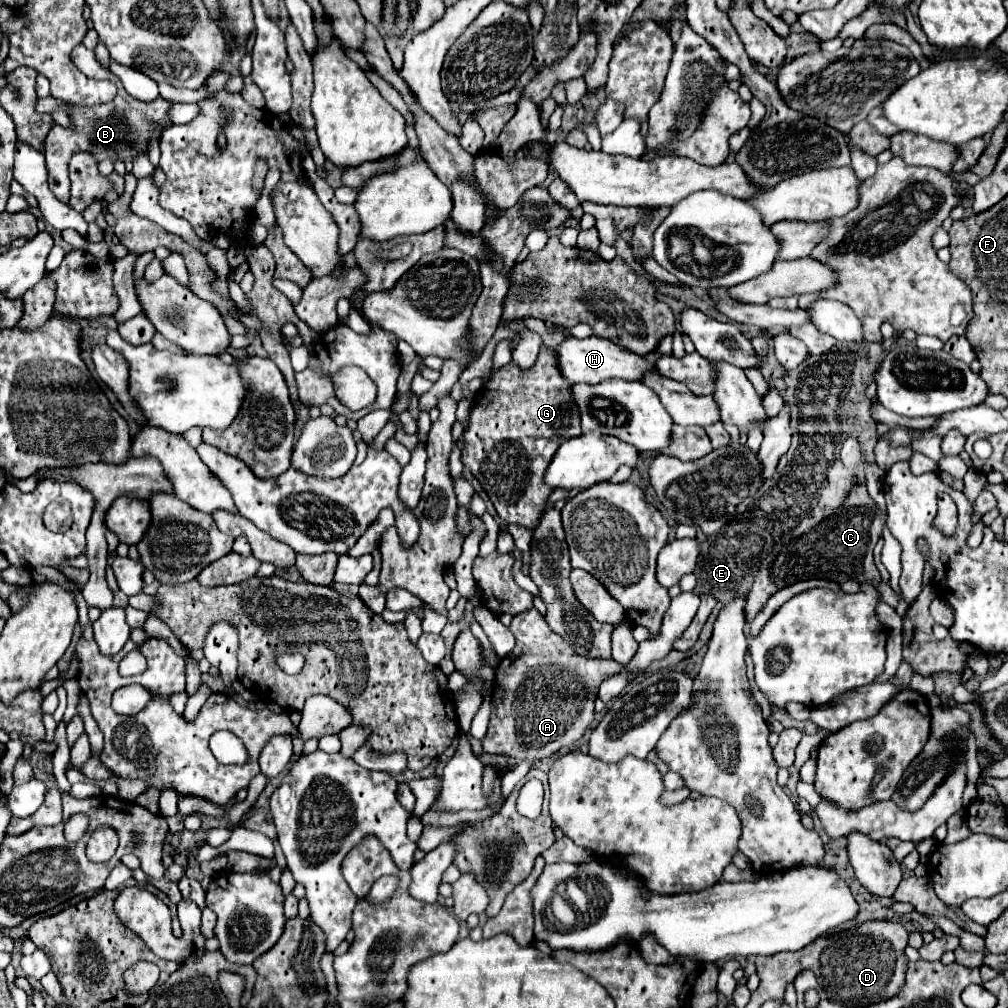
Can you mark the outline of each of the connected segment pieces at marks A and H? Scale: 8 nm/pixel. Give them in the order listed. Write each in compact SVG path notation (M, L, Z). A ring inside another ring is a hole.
M529 609L521 615L513 617L511 633L515 635L515 649L497 665L495 683L491 689L491 697L495 699L495 709L491 711L489 729L483 739L483 749L493 755L507 755L515 759L535 761L545 759L565 747L571 747L575 741L583 737L587 727L593 721L595 705L581 705L597 699L597 691L605 677L613 677L613 673L623 673L625 669L613 659L585 659L569 647L561 635L553 633L547 621L539 615L537 609Z
M567 335L567 339L557 349L557 359L561 367L561 375L571 383L587 383L597 385L605 379L625 379L625 381L641 381L645 373L657 373L653 363L647 363L643 357L635 355L629 349L623 349L621 345L615 345L609 339L601 337L589 337L589 339L577 339L573 335Z

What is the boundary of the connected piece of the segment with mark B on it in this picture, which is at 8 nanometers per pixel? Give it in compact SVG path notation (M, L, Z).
M77 45L71 53L71 61L87 75L93 79L109 79L117 85L117 97L105 105L93 105L93 107L79 107L79 105L69 105L69 119L71 119L71 127L61 127L61 125L53 125L43 141L45 145L45 159L48 169L48 184L51 191L61 201L61 203L69 203L69 157L73 157L73 153L91 153L97 161L103 159L111 159L113 163L117 159L121 159L123 163L133 161L139 153L149 153L149 143L151 139L157 135L161 135L165 131L165 127L171 125L169 119L169 109L171 109L171 101L165 101L163 97L157 97L155 101L139 101L135 97L131 97L125 87L121 85L121 81L107 69L103 67L97 57L95 51L87 49L85 45Z

